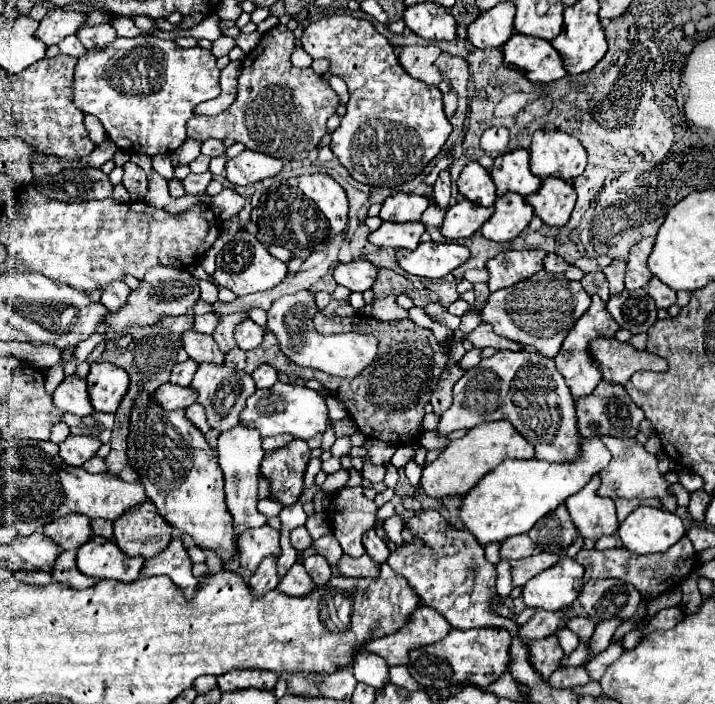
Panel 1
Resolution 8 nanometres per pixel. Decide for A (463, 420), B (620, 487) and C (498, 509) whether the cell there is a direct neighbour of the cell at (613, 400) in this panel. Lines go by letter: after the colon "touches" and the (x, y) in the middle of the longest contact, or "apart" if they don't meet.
A: touches (575, 419)
B: touches (617, 437)
C: touches (590, 437)

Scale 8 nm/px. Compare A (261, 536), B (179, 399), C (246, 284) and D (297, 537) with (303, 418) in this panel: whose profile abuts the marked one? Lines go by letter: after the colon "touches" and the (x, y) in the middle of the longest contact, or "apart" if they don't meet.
A: apart
B: apart
C: apart
D: apart

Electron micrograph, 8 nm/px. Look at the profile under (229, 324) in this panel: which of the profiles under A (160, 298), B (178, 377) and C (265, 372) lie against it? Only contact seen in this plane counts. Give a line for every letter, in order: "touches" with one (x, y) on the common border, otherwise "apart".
A: apart
B: apart
C: apart

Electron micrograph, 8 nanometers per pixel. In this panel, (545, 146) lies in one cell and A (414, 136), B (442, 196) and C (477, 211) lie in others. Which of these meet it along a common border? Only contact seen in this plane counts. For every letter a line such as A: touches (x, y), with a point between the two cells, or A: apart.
A: apart
B: apart
C: apart

